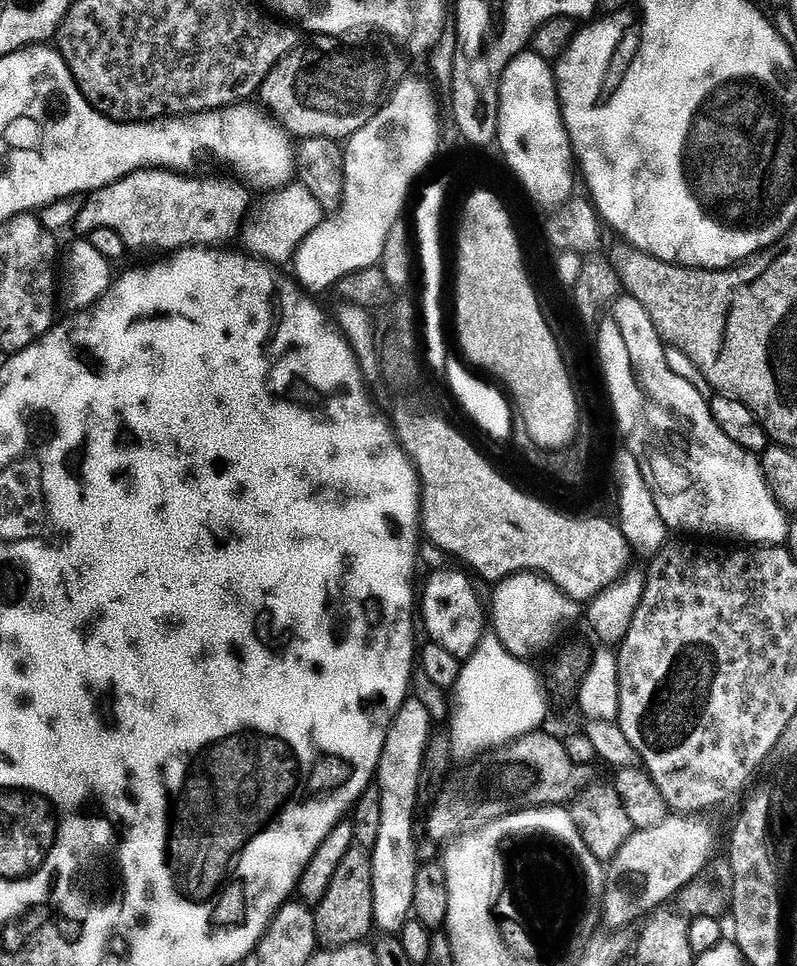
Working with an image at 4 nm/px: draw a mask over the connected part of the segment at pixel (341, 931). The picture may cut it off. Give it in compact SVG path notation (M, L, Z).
M354 842L346 850L346 858L334 870L334 878L326 890L326 898L315 905L316 935L324 946L341 948L346 944L367 941L374 932L374 892L372 891L372 844Z

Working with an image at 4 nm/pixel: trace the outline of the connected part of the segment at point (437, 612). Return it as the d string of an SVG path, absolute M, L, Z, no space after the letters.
M436 572L428 580L424 588L424 628L428 631L428 640L442 646L454 654L454 658L461 662L469 660L476 652L476 647L484 641L486 629L486 608L480 605L480 596L472 589L472 584L460 572Z

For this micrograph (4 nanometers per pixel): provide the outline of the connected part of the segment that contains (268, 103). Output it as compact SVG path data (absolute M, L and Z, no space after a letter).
M396 50L389 56L384 52L373 56L355 56L352 52L323 56L320 52L304 51L291 52L277 62L258 93L258 100L296 138L321 135L337 142L347 141L375 118L385 103L390 85L401 83L405 75L401 53Z

